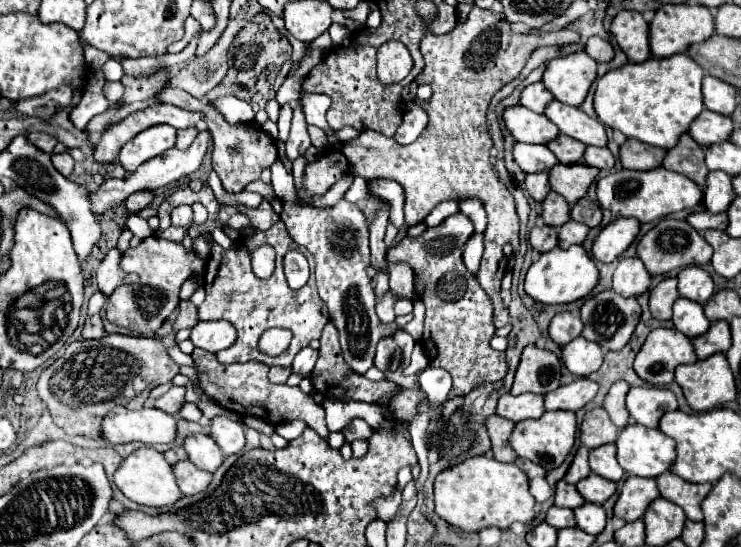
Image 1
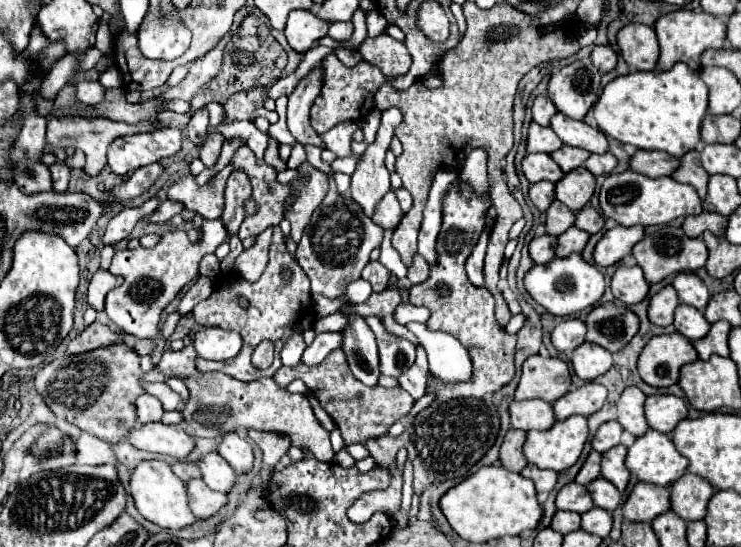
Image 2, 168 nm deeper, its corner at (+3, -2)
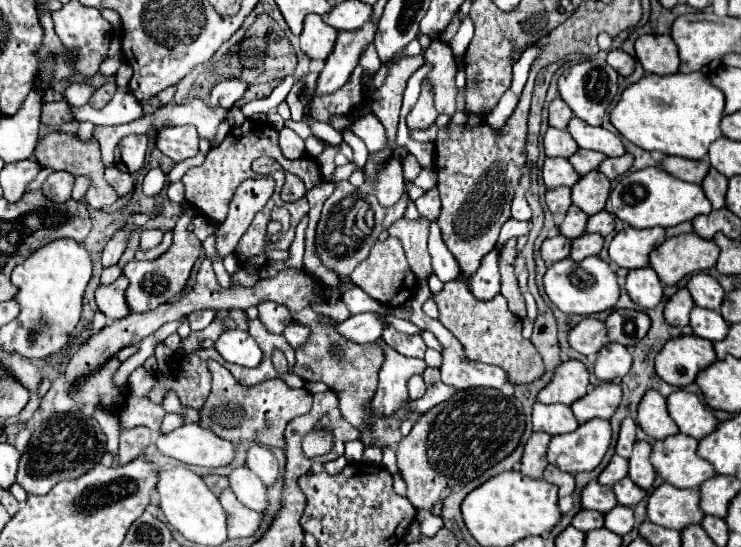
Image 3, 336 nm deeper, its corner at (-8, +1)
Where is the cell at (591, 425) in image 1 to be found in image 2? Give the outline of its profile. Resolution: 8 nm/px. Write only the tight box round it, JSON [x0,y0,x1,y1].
[591,420,623,452]

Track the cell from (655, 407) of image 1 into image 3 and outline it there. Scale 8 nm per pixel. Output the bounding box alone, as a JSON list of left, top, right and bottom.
[668,391,718,439]

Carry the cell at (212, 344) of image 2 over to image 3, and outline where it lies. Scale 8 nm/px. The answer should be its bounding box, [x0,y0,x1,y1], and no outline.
[214,329,262,367]

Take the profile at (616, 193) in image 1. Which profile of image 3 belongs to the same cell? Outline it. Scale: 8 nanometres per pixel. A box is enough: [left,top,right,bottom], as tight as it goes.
[610,167,712,229]

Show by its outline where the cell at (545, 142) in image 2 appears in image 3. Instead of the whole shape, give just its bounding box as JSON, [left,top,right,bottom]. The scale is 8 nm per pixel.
[544,127,578,159]

